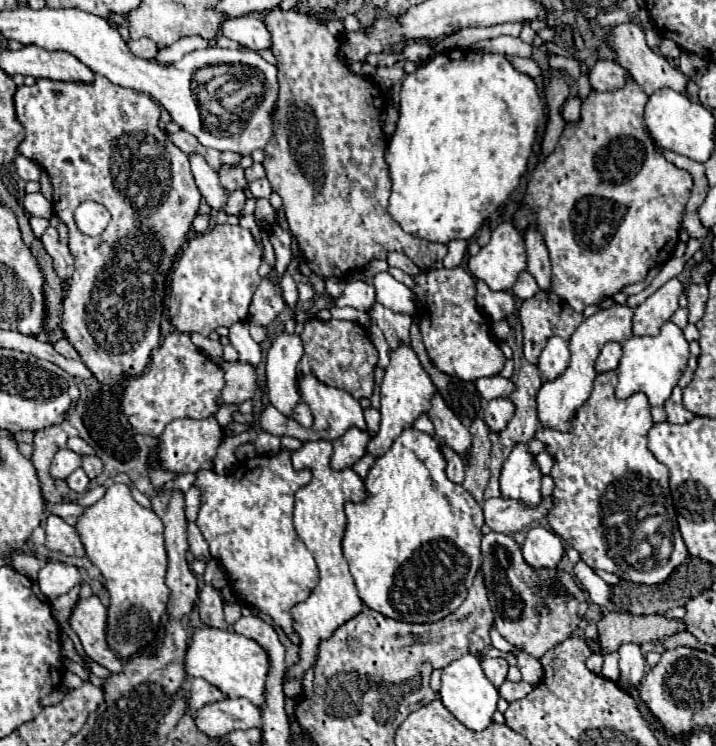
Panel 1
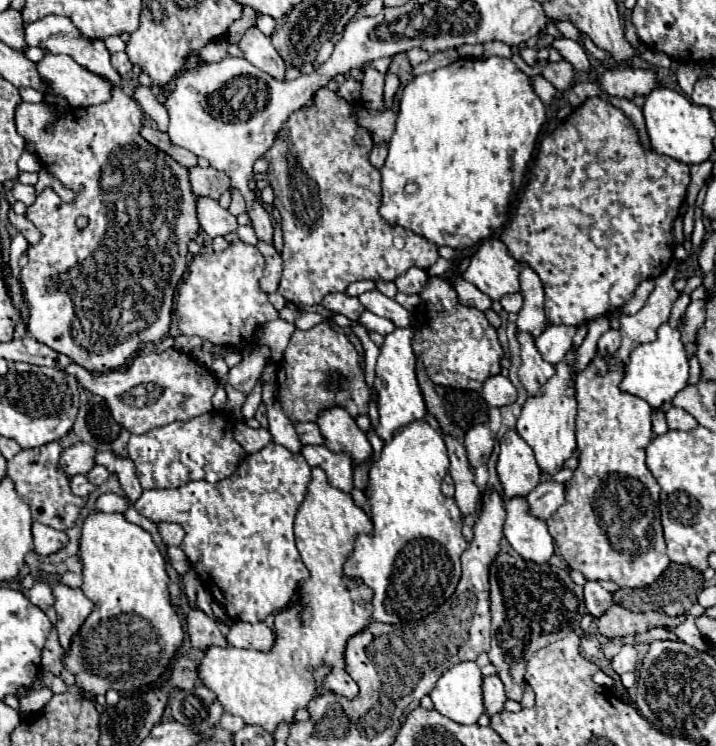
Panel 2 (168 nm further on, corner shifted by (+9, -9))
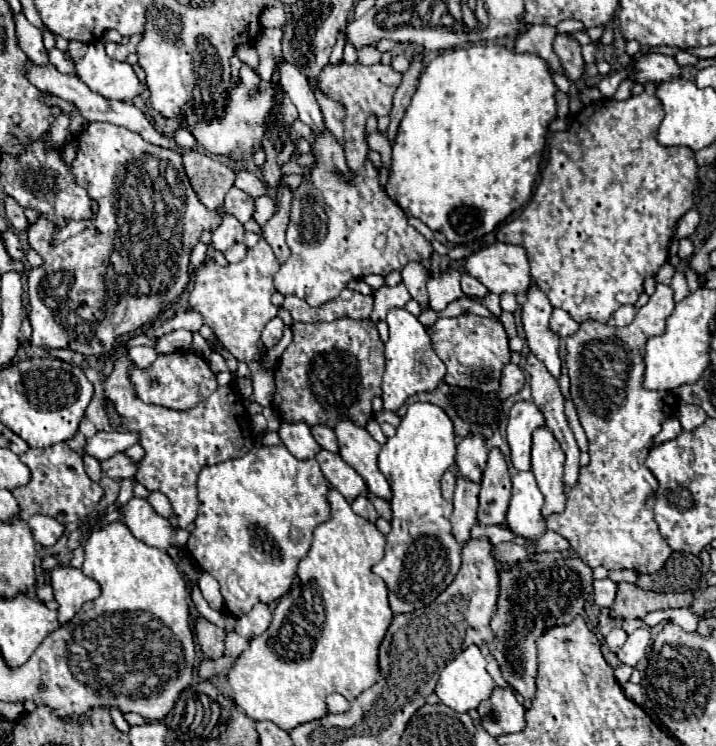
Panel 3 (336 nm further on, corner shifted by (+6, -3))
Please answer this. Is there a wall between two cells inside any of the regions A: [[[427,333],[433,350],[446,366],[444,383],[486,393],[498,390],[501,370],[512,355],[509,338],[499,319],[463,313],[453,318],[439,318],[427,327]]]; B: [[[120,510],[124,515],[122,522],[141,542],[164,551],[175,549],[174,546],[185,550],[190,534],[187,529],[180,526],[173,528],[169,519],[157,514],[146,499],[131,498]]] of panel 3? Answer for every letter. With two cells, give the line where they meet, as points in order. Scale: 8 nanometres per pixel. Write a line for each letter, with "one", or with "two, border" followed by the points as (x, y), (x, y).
A: one
B: one

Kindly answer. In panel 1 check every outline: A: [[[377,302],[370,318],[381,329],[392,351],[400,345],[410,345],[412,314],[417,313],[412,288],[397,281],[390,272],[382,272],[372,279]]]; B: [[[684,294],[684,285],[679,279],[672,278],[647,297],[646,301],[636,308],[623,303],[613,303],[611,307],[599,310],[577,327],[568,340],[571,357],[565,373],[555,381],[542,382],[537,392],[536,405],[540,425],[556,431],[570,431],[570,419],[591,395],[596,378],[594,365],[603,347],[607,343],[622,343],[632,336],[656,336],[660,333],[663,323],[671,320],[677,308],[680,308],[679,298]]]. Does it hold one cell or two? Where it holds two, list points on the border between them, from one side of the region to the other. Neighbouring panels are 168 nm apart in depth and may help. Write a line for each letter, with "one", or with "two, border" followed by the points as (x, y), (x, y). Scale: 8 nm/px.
A: two, border (378, 303), (396, 312), (406, 312), (411, 315)
B: two, border (635, 308), (631, 323), (632, 335)

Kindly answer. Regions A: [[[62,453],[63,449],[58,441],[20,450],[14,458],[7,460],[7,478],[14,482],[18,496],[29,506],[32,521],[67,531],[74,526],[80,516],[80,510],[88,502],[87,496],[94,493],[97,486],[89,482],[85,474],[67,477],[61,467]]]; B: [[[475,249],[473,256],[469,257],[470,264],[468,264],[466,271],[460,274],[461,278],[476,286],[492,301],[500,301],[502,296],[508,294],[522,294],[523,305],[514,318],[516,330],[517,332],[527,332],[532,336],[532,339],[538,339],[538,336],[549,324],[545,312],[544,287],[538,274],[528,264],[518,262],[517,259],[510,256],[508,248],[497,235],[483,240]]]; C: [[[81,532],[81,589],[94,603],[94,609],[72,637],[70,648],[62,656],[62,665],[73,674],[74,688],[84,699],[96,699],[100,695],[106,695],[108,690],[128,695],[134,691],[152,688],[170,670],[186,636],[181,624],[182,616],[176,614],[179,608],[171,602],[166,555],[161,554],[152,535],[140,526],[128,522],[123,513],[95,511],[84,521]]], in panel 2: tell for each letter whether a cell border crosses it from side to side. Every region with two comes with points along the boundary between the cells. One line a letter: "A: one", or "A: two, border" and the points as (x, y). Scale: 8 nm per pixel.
A: two, border (71, 477), (69, 479), (71, 490), (76, 495), (84, 495), (86, 497)
B: two, border (521, 263), (518, 276), (519, 292)
C: one

